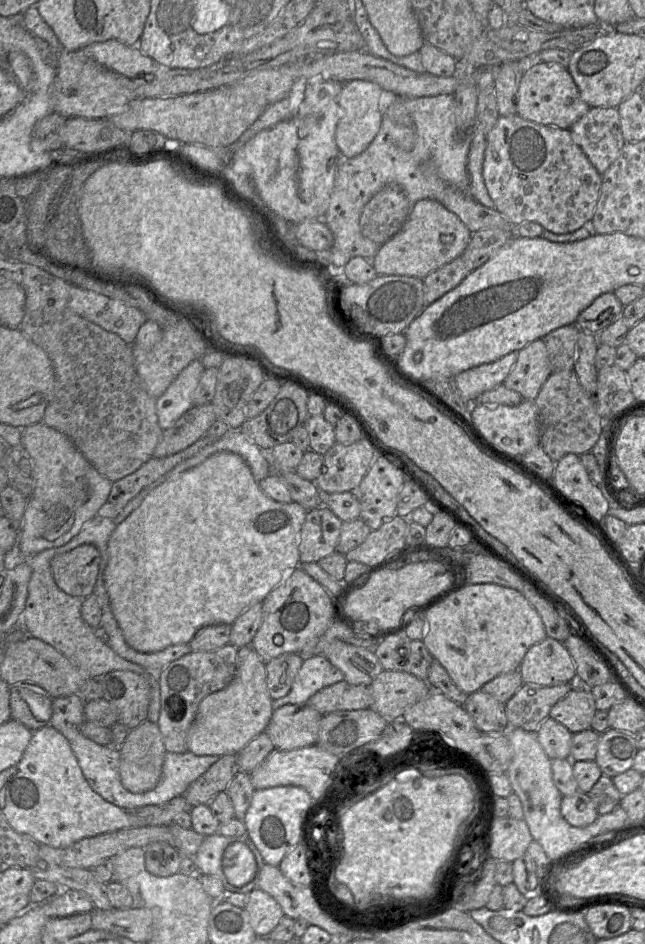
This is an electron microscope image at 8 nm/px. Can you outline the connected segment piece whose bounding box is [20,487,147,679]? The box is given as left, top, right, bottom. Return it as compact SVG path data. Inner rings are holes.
M145 487L127 503L116 518L110 519L96 515L85 522L79 533L65 545L46 549L26 559L32 569L32 574L28 583L28 596L20 623L22 629L28 636L40 639L51 645L73 665L77 666L88 678L100 679L104 675L117 670L132 671L138 674L147 672L140 665L131 663L119 656L107 643L104 643L96 636L94 629L81 616L81 607L86 598L68 595L57 586L51 572L51 560L58 554L69 552L84 544L92 544L97 547L101 559L104 560L106 557L106 534L102 534L101 531L112 529L113 533L116 525L123 522L138 508L146 496L147 489Z

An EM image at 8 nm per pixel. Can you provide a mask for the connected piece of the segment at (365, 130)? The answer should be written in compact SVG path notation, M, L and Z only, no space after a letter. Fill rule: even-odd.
M351 80L343 83L339 95L340 119L337 123L335 139L342 158L353 158L361 154L378 134L382 122L384 90L366 80Z

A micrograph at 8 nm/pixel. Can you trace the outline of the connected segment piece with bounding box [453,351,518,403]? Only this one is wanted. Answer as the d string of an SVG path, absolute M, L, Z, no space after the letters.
M513 351L502 358L465 370L453 379L456 387L467 403L476 403L484 392L501 385L518 358L518 351Z

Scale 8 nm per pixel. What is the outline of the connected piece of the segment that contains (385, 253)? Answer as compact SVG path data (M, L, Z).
M422 199L412 204L401 230L382 244L371 263L378 275L425 278L432 271L462 255L472 233L457 215L436 200Z

